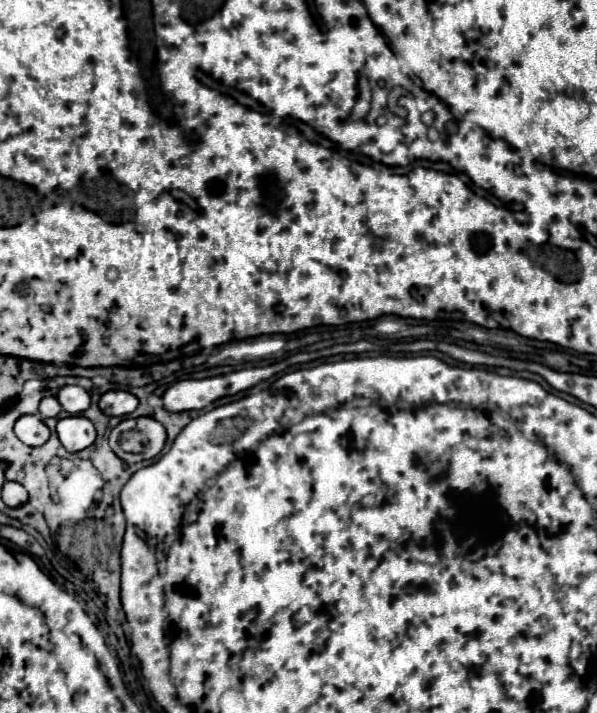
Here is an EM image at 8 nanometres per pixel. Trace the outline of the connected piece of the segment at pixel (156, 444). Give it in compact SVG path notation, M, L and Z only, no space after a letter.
M137 417L123 419L111 431L109 445L119 459L127 463L137 463L159 455L165 439L165 427L159 421L155 421L153 417Z

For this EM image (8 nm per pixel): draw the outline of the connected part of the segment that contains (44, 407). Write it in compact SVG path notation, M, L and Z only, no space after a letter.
M45 397L41 401L41 405L39 405L39 413L43 417L57 417L59 411L61 411L61 405L59 405L59 401L55 397Z

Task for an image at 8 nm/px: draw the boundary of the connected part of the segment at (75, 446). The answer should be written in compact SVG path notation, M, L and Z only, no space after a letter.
M81 415L65 417L57 421L57 437L69 453L77 453L93 445L95 427L87 417L81 417Z

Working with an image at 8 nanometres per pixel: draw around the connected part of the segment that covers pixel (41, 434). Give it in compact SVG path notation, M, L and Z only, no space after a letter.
M23 415L15 423L15 435L29 447L39 447L49 439L47 425L35 415Z

